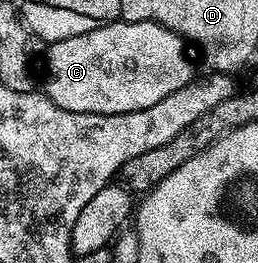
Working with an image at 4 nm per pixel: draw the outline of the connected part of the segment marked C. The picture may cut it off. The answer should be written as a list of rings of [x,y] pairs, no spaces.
[[[154,21],[107,23],[105,27],[90,29],[90,33],[78,33],[78,37],[47,44],[48,56],[42,59],[42,91],[54,105],[74,113],[117,115],[150,109],[162,97],[170,97],[170,93],[178,93],[178,89],[192,82],[194,72],[187,49],[185,40]]]

